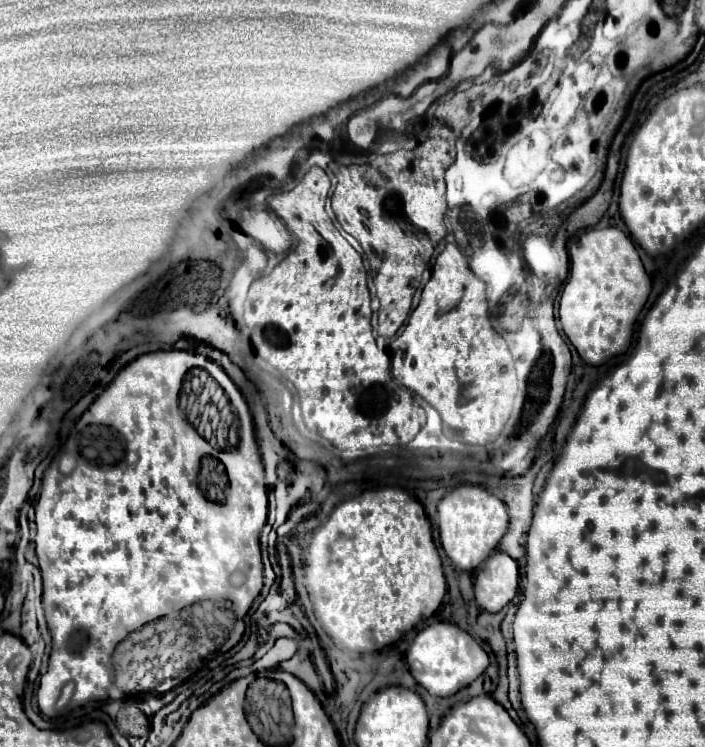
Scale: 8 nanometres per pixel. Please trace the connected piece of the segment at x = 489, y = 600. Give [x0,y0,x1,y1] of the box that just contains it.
[474,550,518,612]

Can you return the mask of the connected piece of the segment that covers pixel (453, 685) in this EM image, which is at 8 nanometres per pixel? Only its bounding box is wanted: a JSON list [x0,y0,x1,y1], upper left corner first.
[406,620,488,698]

